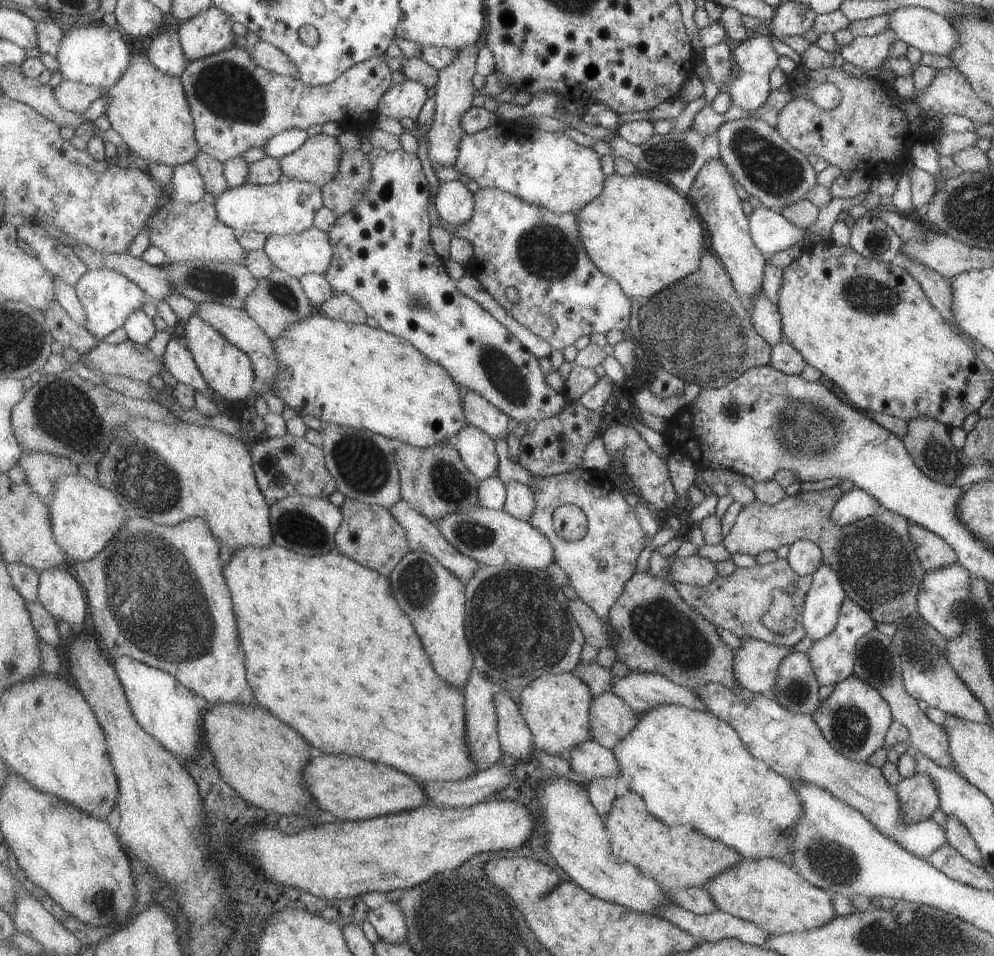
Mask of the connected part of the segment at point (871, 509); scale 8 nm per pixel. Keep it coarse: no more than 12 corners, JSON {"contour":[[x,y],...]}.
{"contour":[[864,490],[844,492],[829,518],[847,526],[873,517],[882,506]]}

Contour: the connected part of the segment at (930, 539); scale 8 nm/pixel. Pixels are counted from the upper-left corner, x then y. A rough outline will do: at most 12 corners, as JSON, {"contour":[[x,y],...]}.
{"contour":[[909,521],[907,532],[924,572],[957,563],[952,548]]}

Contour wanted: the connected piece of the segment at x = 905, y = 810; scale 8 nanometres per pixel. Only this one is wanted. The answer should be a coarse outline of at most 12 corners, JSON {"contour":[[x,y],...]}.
{"contour":[[929,776],[900,779],[903,826],[929,819],[939,799]]}

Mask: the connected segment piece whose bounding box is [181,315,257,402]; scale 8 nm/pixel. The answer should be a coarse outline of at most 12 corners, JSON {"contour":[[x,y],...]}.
{"contour":[[193,315],[187,348],[219,398],[245,402],[256,372],[246,352]]}

